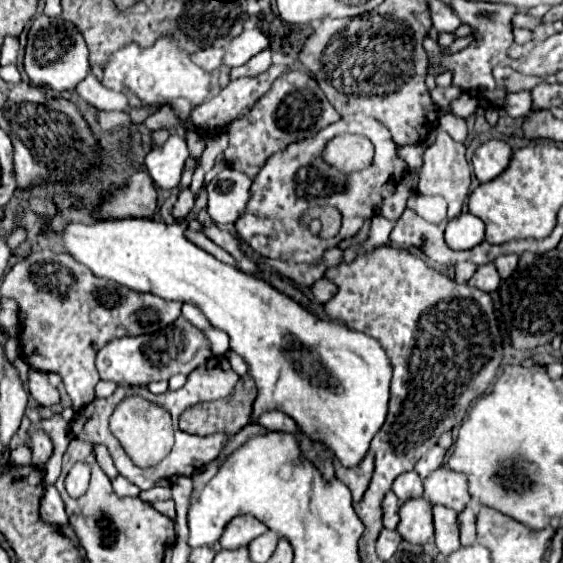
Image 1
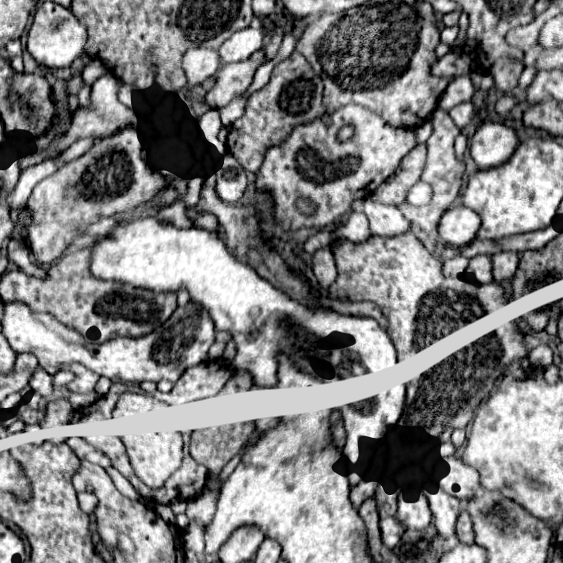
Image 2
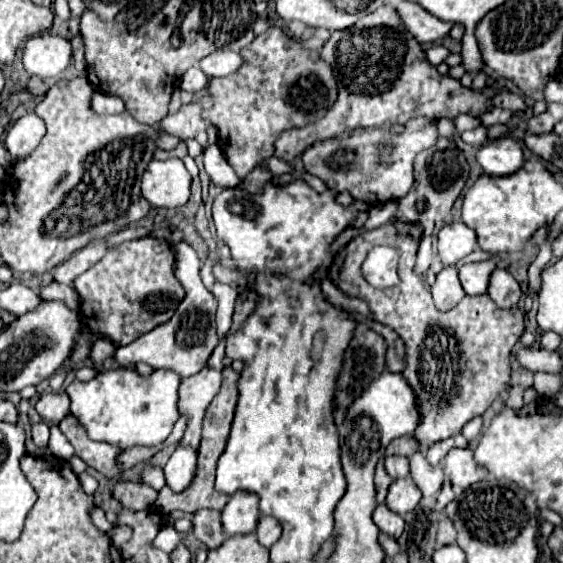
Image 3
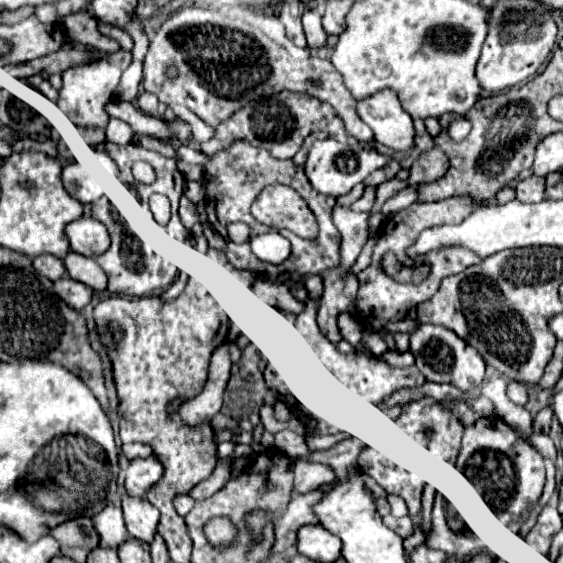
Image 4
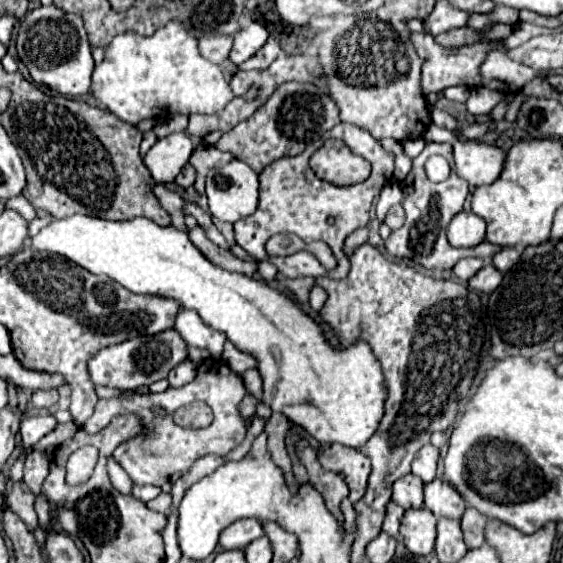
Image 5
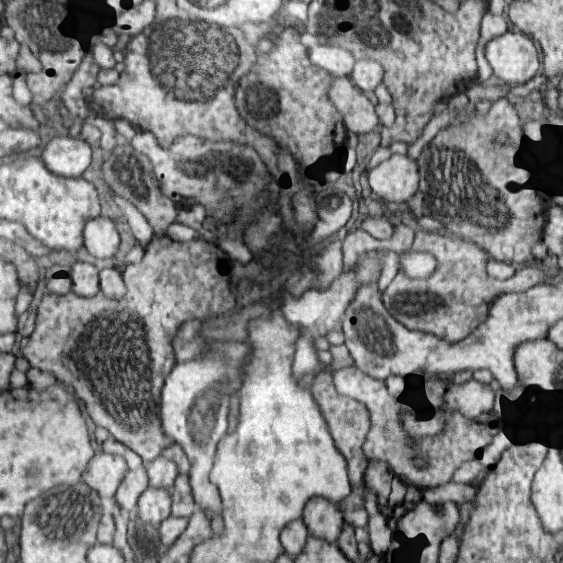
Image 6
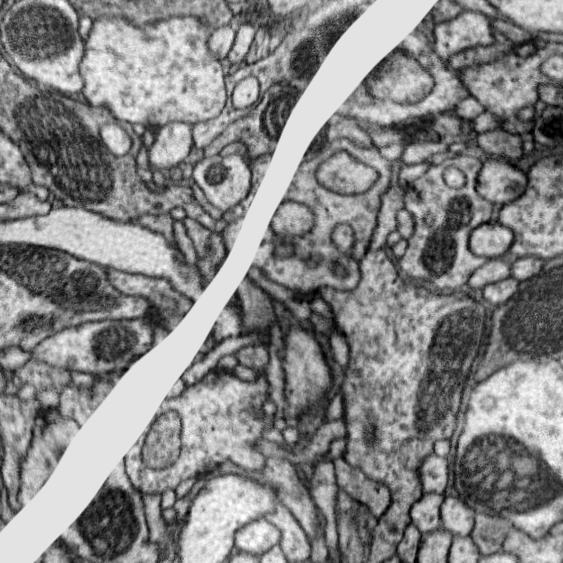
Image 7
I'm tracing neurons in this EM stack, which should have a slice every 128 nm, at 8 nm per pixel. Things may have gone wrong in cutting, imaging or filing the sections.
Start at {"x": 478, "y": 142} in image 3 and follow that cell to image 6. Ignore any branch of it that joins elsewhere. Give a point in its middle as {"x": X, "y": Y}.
{"x": 91, "y": 134}

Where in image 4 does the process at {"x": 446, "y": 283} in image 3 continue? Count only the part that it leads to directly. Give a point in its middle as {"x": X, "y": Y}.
{"x": 83, "y": 269}

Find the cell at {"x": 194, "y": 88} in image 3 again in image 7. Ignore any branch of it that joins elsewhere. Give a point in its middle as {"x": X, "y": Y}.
{"x": 223, "y": 40}

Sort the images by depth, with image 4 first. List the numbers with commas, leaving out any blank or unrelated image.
4, 7, 5, 1, 2, 6, 3

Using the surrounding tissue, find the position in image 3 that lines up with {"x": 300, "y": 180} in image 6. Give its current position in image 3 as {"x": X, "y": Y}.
{"x": 262, "y": 180}

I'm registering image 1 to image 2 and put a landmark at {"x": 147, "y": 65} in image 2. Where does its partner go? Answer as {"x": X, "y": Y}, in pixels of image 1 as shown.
{"x": 144, "y": 78}

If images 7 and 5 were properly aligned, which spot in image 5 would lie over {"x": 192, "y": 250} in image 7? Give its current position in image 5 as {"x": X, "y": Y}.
{"x": 204, "y": 259}

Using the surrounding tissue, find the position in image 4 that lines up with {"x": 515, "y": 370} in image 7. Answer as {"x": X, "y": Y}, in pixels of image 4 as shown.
{"x": 47, "y": 374}

